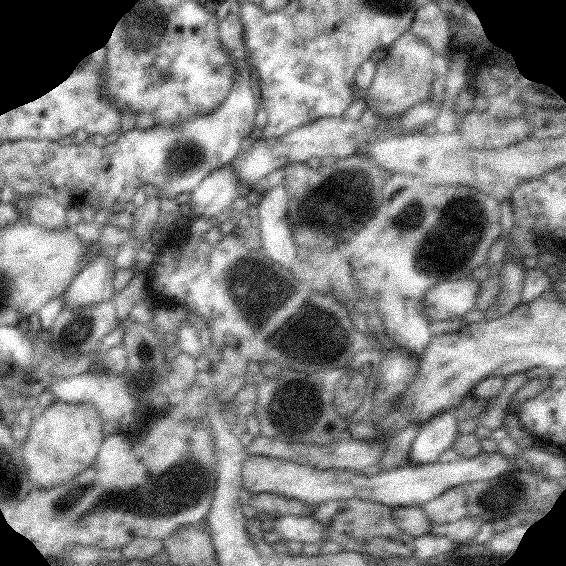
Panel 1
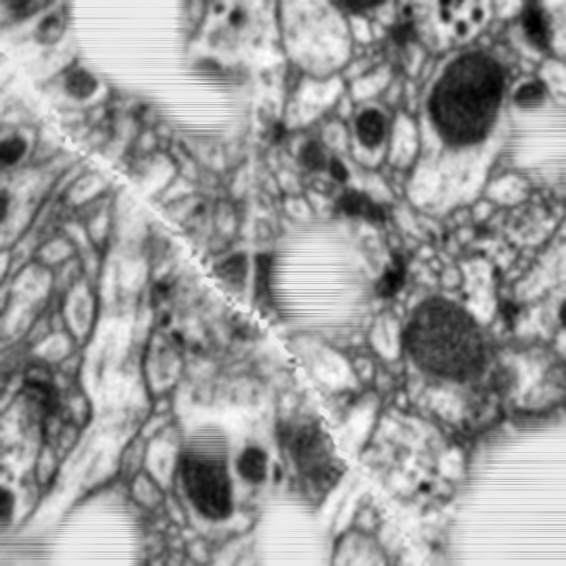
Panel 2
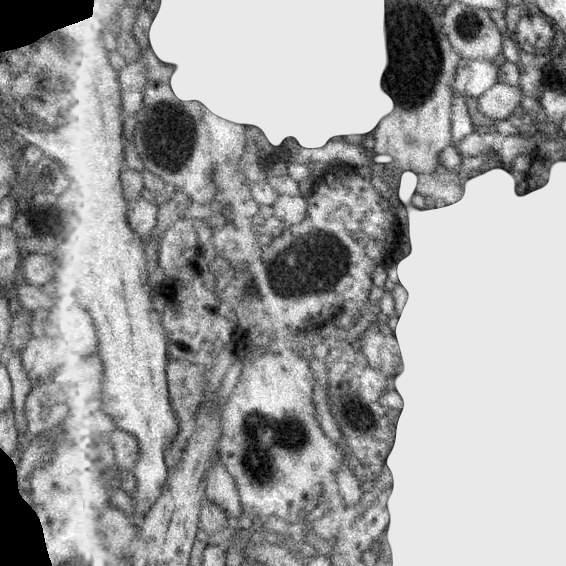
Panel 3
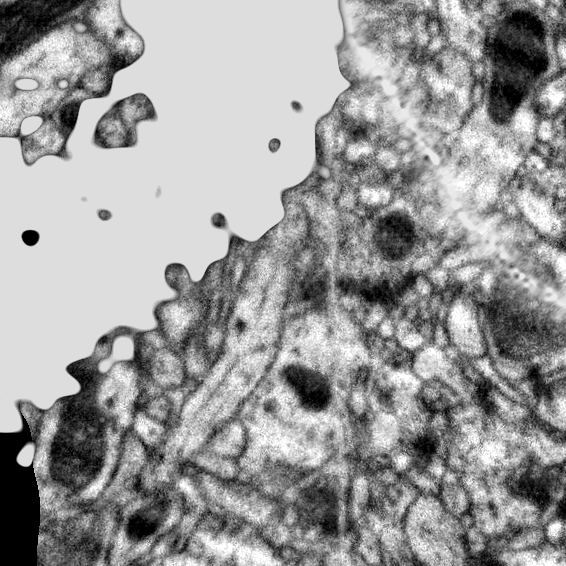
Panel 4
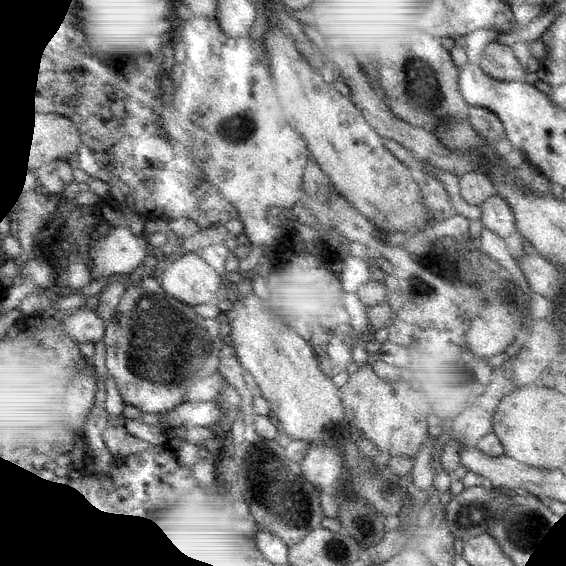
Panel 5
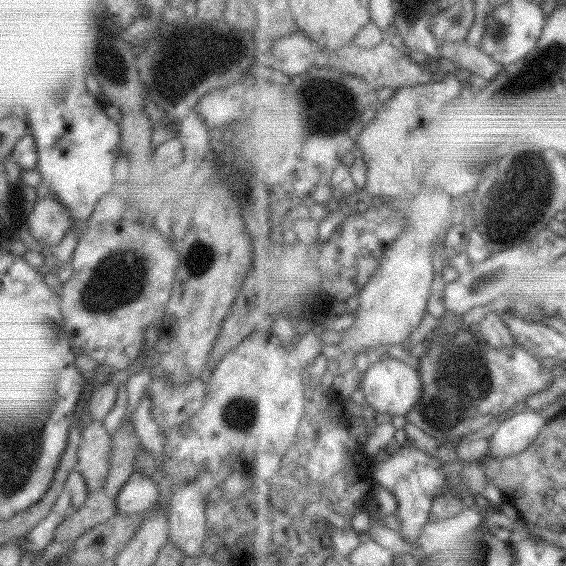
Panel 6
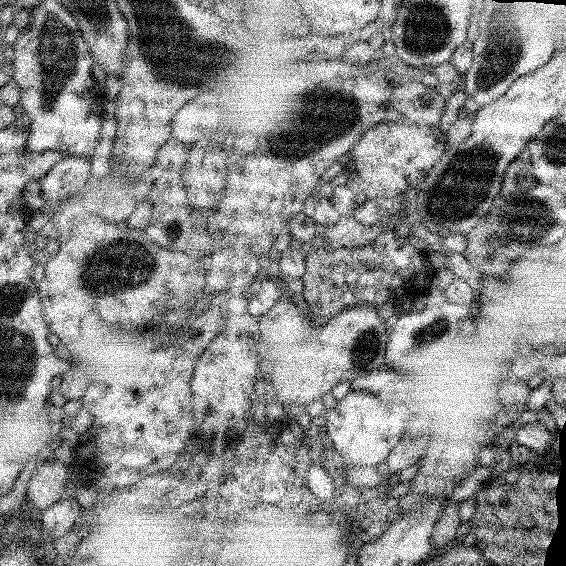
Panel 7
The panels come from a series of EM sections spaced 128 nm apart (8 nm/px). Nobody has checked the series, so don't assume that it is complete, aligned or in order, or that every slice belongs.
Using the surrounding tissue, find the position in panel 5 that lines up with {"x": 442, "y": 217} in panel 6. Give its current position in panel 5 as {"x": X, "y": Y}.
{"x": 302, "y": 412}

